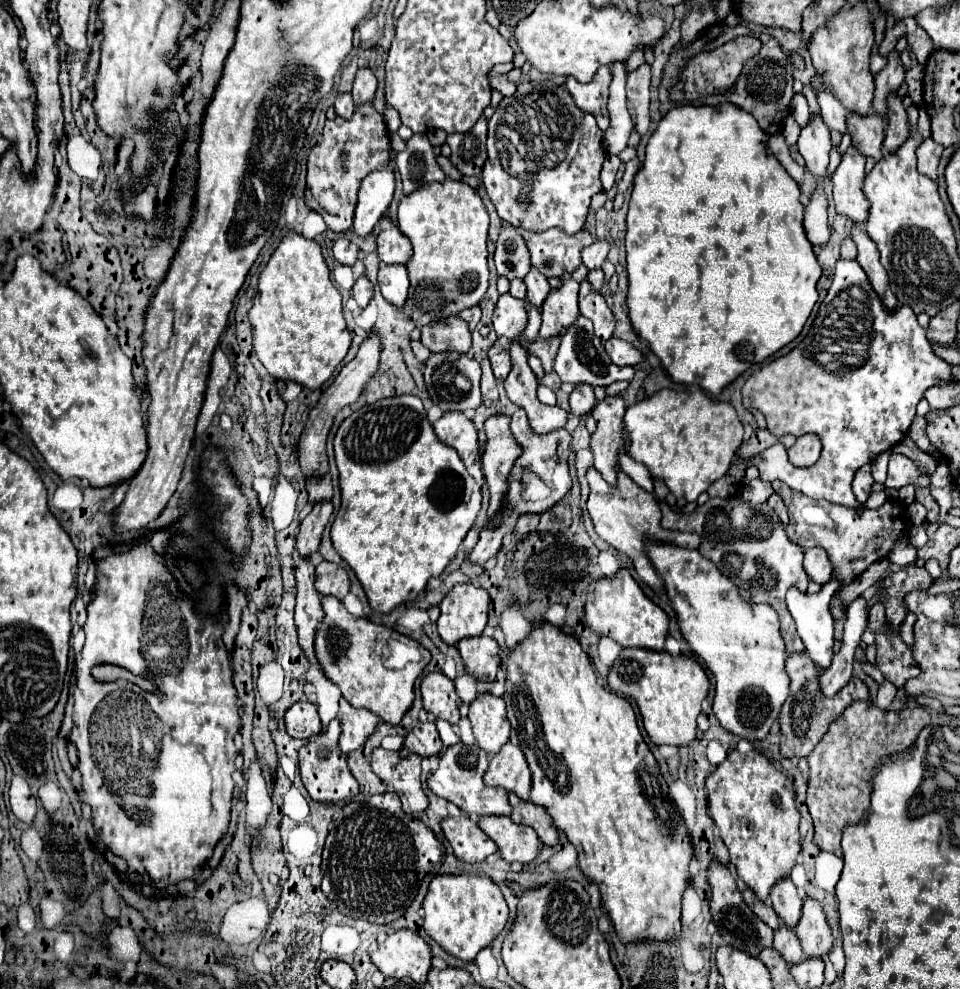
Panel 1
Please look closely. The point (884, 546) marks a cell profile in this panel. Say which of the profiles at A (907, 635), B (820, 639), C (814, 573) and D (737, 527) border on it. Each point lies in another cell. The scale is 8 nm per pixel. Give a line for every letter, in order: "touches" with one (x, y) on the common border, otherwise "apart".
A: apart
B: touches (839, 580)
C: touches (827, 554)
D: touches (796, 544)

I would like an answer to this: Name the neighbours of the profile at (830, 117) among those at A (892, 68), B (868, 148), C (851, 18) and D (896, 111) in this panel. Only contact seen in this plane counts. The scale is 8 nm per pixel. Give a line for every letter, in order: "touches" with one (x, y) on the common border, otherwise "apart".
A: apart
B: touches (847, 122)
C: touches (835, 98)
D: apart

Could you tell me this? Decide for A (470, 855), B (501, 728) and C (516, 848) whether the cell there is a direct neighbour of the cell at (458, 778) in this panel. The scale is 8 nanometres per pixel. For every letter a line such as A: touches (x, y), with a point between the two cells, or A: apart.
A: touches (468, 815)
B: touches (482, 750)
C: touches (492, 815)

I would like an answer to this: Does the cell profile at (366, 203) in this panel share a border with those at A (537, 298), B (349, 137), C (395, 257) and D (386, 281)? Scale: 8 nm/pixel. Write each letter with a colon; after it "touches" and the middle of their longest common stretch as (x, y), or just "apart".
A: apart
B: touches (358, 191)
C: touches (378, 222)
D: apart

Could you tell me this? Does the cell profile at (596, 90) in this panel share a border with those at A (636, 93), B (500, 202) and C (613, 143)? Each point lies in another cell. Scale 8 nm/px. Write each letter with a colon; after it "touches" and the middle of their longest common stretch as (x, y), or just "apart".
A: apart
B: touches (582, 109)
C: touches (607, 100)

